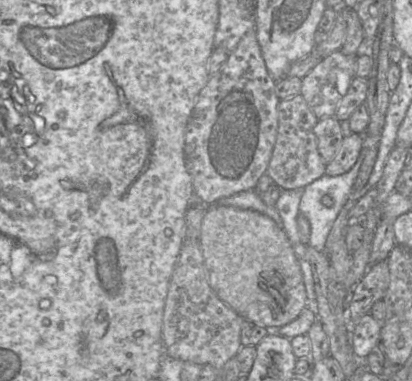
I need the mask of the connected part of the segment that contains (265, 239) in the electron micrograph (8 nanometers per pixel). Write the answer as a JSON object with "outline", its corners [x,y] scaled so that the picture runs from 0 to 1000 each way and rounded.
{"outline":[[[527,535],[502,541],[488,588],[485,640],[502,735],[524,777],[595,843],[655,869],[670,869],[718,837],[745,806],[745,777],[711,640],[689,598],[680,598],[655,570],[621,554]]]}

